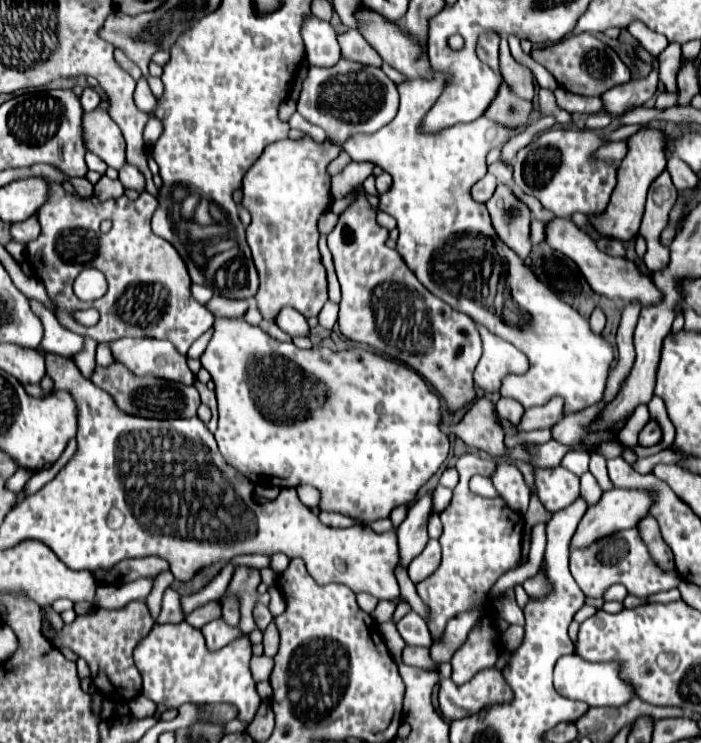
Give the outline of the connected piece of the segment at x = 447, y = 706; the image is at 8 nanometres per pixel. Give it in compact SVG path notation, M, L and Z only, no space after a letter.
M496 667L478 671L464 685L456 685L452 679L442 679L438 693L440 713L446 721L466 717L474 711L480 711L488 703L502 703L502 699L508 697L510 689Z

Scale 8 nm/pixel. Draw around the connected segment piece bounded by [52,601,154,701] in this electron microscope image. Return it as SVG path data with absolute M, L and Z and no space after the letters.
M134 601L128 603L122 611L94 611L86 617L76 617L72 625L64 625L62 631L56 631L56 639L52 643L58 649L70 647L78 657L84 657L88 661L92 681L102 695L120 695L120 701L130 701L142 689L142 677L138 667L134 665L132 651L150 633L152 627L154 619L150 617L146 603Z

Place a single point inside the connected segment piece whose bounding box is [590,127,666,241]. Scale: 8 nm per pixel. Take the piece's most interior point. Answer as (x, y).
(645, 161)

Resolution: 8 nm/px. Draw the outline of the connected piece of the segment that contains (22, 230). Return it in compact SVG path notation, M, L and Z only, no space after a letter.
M32 215L26 221L20 221L20 223L10 225L10 233L12 233L12 237L16 241L20 241L22 245L28 245L30 241L34 241L40 235L40 223L38 223L36 215Z

